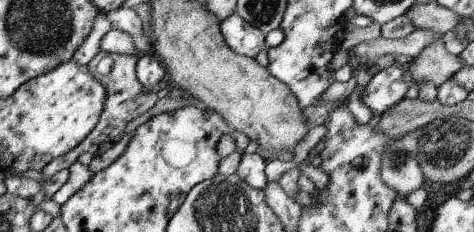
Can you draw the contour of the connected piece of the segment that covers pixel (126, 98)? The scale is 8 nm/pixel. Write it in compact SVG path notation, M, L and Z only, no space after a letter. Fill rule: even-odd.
M100 52L90 64L88 64L88 72L95 75L94 80L97 80L104 87L106 98L102 107L96 126L66 154L51 160L42 170L42 176L48 180L52 174L56 174L59 170L68 169L70 165L76 162L76 158L84 152L90 152L93 156L99 156L112 148L114 143L118 142L124 134L126 125L137 116L144 114L146 110L154 106L157 96L154 93L145 93L144 87L138 82L135 77L135 62L137 58L134 56L124 56L121 54L104 54ZM98 58L98 60L96 60ZM96 62L98 62L96 64Z

